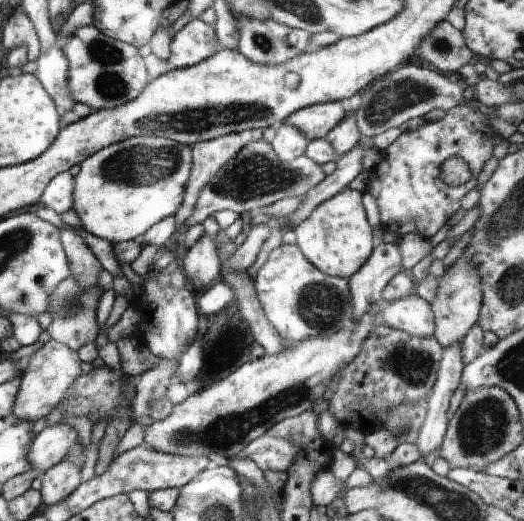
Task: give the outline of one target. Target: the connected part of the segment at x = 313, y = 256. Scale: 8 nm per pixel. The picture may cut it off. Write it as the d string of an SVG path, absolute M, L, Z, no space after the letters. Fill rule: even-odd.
M344 188L316 207L305 222L299 223L293 229L296 234L296 244L302 255L325 274L348 280L366 263L374 251L376 243L372 237L373 228L362 206L362 194L363 192L358 190Z

